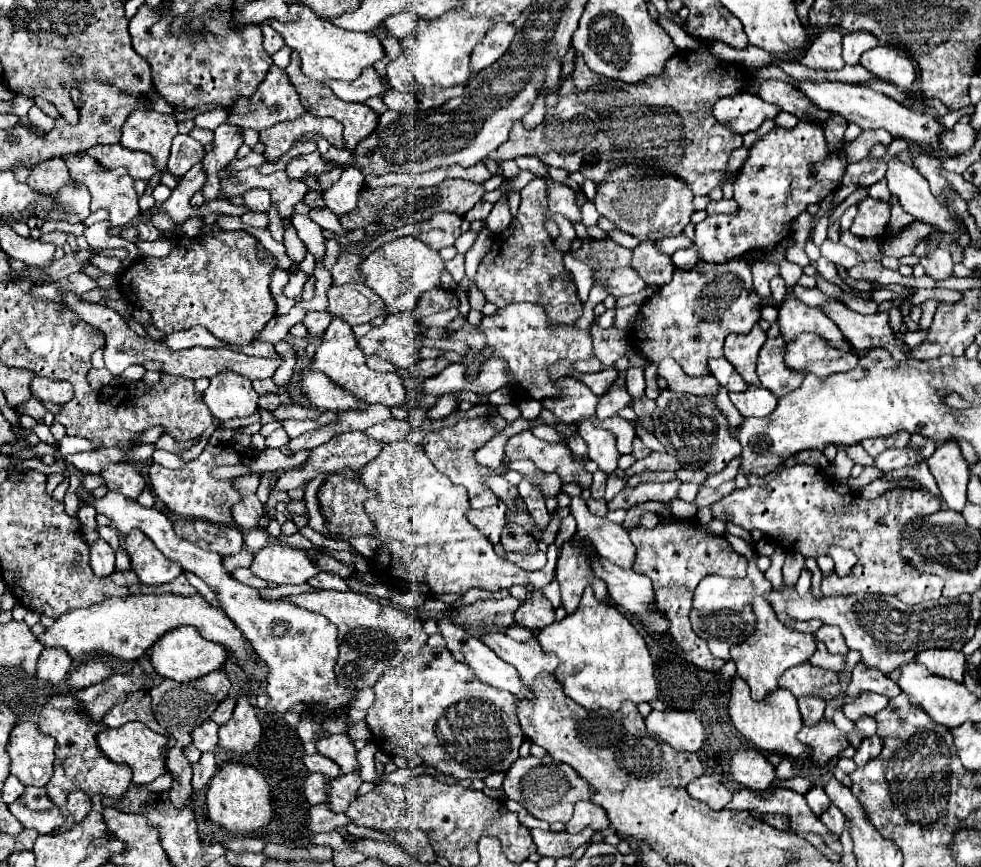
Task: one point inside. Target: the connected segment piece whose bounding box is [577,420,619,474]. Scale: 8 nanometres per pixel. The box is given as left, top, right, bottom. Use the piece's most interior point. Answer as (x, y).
(602, 449)

